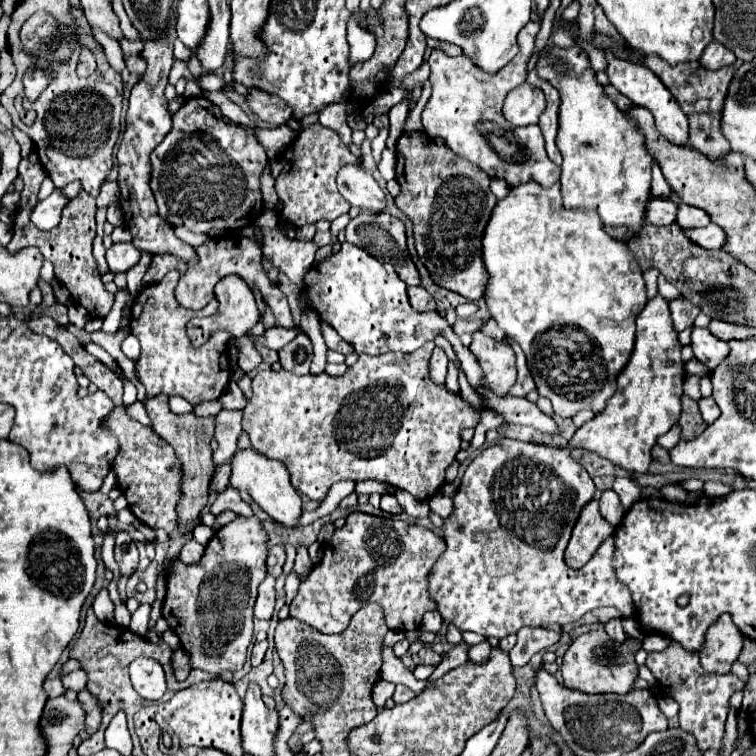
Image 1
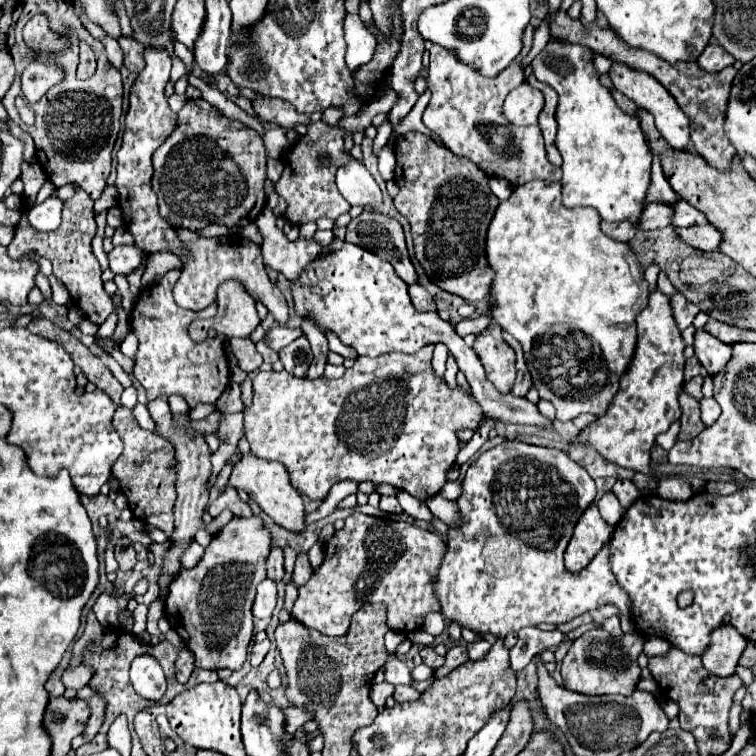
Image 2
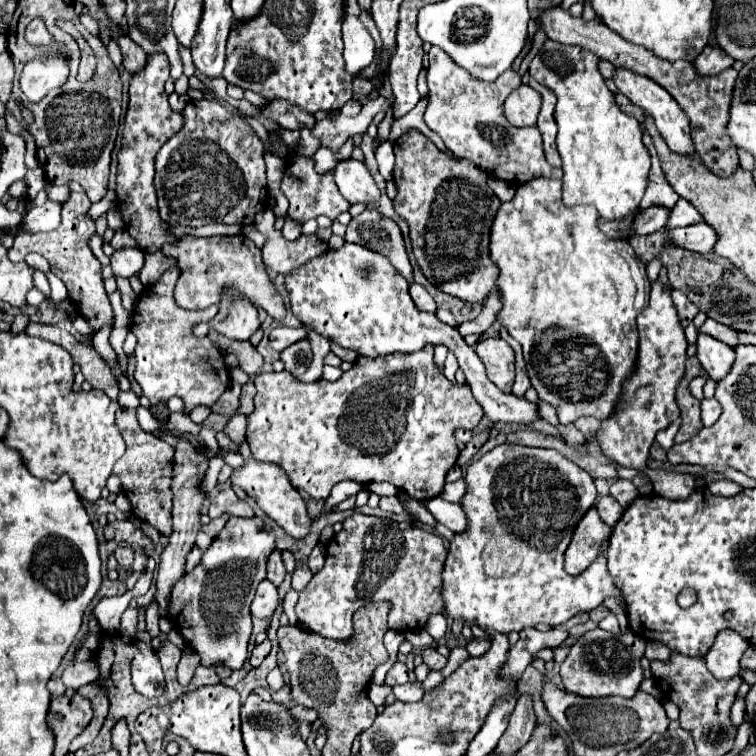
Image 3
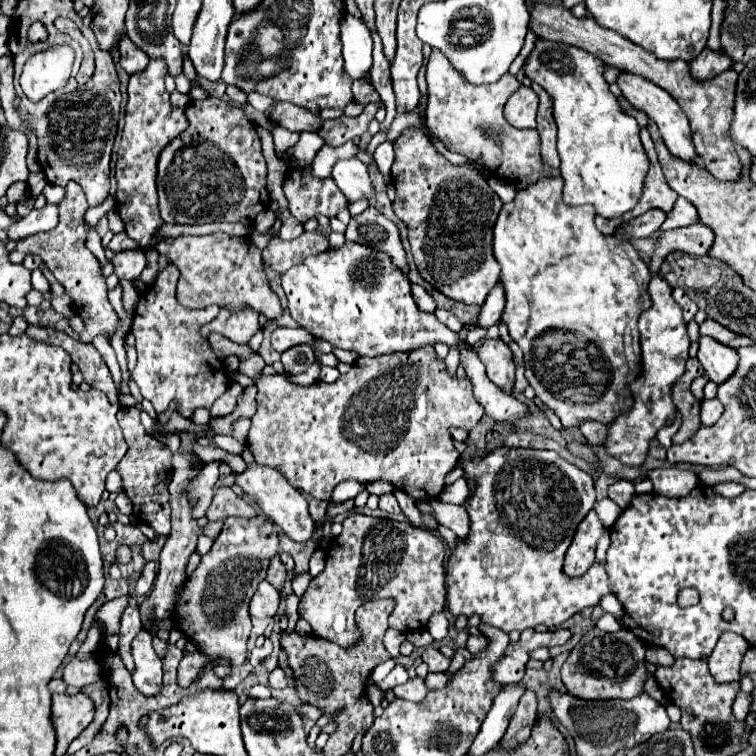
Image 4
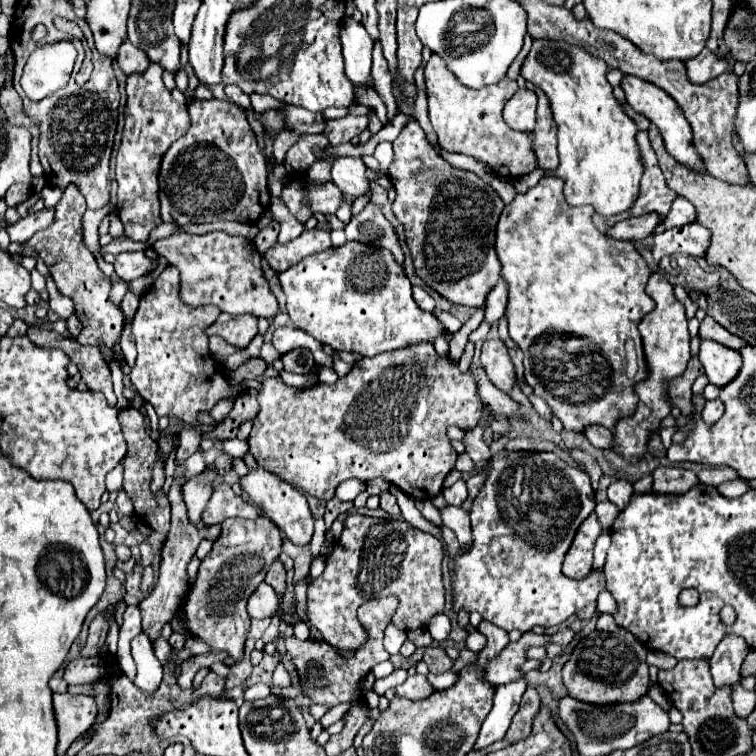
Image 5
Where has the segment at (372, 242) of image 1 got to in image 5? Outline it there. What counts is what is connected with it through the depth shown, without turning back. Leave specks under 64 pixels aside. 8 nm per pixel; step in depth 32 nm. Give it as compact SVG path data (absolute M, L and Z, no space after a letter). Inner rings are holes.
M368 202L360 214L352 216L352 220L344 226L344 232L348 240L360 240L364 244L370 244L372 240L380 248L388 248L396 256L396 260L400 260L402 264L404 254L396 238L396 232L374 202Z

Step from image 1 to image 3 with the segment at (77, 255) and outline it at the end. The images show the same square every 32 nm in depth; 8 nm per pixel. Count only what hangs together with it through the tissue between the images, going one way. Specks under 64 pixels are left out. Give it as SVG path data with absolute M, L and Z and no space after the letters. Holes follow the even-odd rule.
M36 168L36 170L28 170L28 176L26 176L26 194L28 194L28 200L32 200L40 190L42 190L42 184L44 184L44 176L42 176L42 168ZM72 184L72 196L62 204L62 222L54 232L46 232L46 234L30 234L30 232L22 232L20 236L14 238L14 246L8 252L10 260L16 262L18 258L24 258L28 252L38 252L42 254L48 264L50 270L64 282L68 296L76 302L76 310L78 314L90 324L90 336L94 336L100 328L104 326L114 326L114 312L108 300L108 294L104 290L104 280L102 280L102 266L96 260L96 256L90 252L88 248L88 238L96 232L94 222L86 216L90 204L88 198L84 196L84 190L78 184Z

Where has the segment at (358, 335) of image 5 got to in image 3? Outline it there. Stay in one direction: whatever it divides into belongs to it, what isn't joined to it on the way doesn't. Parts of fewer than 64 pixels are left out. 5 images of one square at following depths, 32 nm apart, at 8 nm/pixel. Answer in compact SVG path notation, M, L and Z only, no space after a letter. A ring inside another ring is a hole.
M346 242L340 250L328 250L284 276L292 314L330 342L350 348L360 356L376 358L394 352L416 352L426 344L446 344L460 362L474 398L492 422L526 424L538 418L536 404L514 394L504 394L484 374L484 364L458 330L440 322L436 314L418 312L408 294L408 282L396 272L390 260L360 244Z

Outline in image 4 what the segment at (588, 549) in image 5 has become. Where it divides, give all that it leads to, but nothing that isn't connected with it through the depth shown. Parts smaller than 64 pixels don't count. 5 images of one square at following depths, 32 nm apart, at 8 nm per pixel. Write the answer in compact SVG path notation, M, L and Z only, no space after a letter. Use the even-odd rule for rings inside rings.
M588 512L588 516L580 522L576 534L574 534L574 540L566 552L566 560L564 560L564 572L572 578L580 578L582 574L588 572L588 568L594 564L594 548L596 548L596 542L598 538L608 532L596 512Z

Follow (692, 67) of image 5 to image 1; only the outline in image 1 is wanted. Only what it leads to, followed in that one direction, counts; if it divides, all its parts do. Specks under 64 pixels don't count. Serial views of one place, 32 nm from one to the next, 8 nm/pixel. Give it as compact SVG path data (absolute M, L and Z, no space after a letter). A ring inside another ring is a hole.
M710 42L704 50L704 54L700 56L700 64L706 68L706 70L718 70L722 66L730 66L734 64L736 56L732 56L732 52L728 52L728 48L716 44L716 42Z

